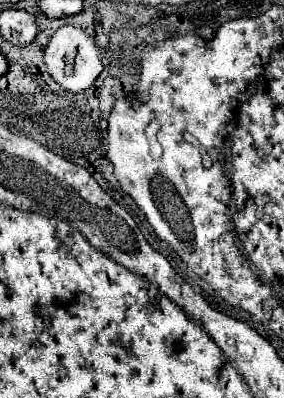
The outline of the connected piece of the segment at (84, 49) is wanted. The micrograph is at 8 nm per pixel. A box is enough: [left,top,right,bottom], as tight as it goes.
[43,26,103,94]

